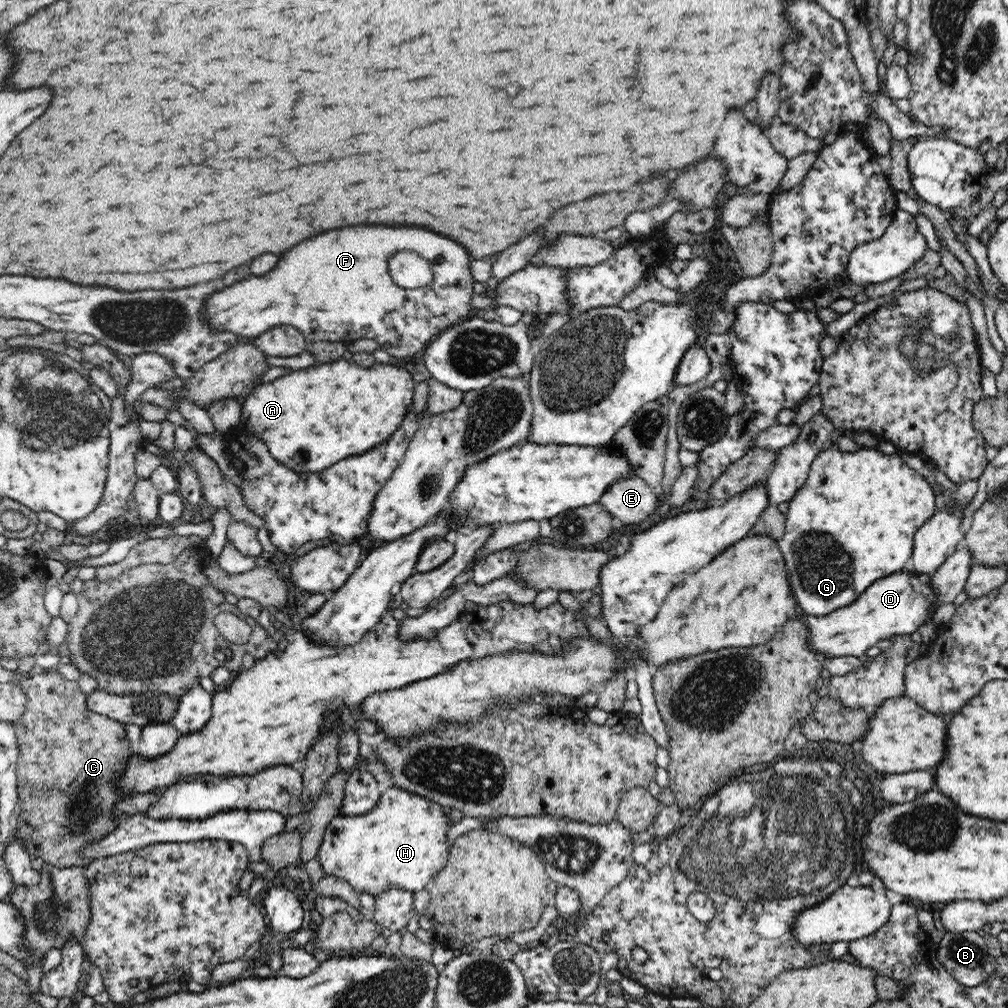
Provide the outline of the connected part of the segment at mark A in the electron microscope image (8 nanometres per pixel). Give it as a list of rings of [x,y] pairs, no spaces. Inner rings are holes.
[[[334,361],[331,363],[318,363],[308,369],[299,369],[287,372],[287,374],[268,383],[256,385],[252,390],[249,390],[240,400],[241,403],[241,419],[237,429],[244,428],[247,434],[255,436],[260,442],[266,445],[270,451],[272,458],[279,462],[282,466],[289,468],[298,473],[321,472],[330,466],[334,466],[339,460],[348,458],[352,455],[362,454],[364,450],[371,449],[376,442],[386,440],[391,432],[402,422],[406,409],[413,404],[414,381],[413,376],[400,367],[388,365],[388,363],[376,363],[370,368],[364,368],[360,365],[344,361]]]

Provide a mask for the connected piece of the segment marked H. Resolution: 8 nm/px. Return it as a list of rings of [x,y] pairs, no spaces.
[[[400,787],[387,789],[371,812],[359,816],[337,815],[324,829],[318,860],[325,874],[345,882],[358,895],[382,896],[384,892],[399,888],[408,892],[418,892],[426,888],[430,880],[448,860],[446,830],[454,823],[442,813],[442,807],[423,796],[411,793]]]

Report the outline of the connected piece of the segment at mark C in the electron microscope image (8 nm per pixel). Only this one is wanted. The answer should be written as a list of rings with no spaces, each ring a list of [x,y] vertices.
[[[57,668],[36,674],[32,678],[19,678],[18,685],[27,698],[24,715],[14,726],[20,757],[16,764],[19,798],[22,800],[22,811],[19,820],[14,820],[16,835],[20,835],[30,849],[30,856],[40,856],[48,865],[68,868],[71,866],[88,866],[79,856],[79,850],[92,841],[94,843],[116,828],[112,804],[130,794],[123,794],[115,788],[115,780],[125,767],[126,759],[134,751],[130,741],[123,734],[122,724],[98,715],[86,709],[86,697],[79,689],[77,681],[68,681],[60,677]]]

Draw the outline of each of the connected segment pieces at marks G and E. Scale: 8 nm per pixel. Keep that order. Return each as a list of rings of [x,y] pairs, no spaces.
[[[835,445],[820,451],[811,464],[806,483],[789,502],[788,514],[785,515],[785,533],[781,539],[776,541],[779,545],[779,551],[785,559],[787,579],[793,590],[793,595],[796,597],[797,604],[808,615],[827,615],[840,607],[853,603],[875,580],[905,570],[911,558],[915,532],[937,512],[935,500],[933,488],[930,487],[926,478],[902,460],[901,455],[886,455],[879,448],[842,451]]]
[[[637,475],[618,478],[602,493],[597,504],[607,510],[616,523],[640,523],[658,505],[657,490]]]

